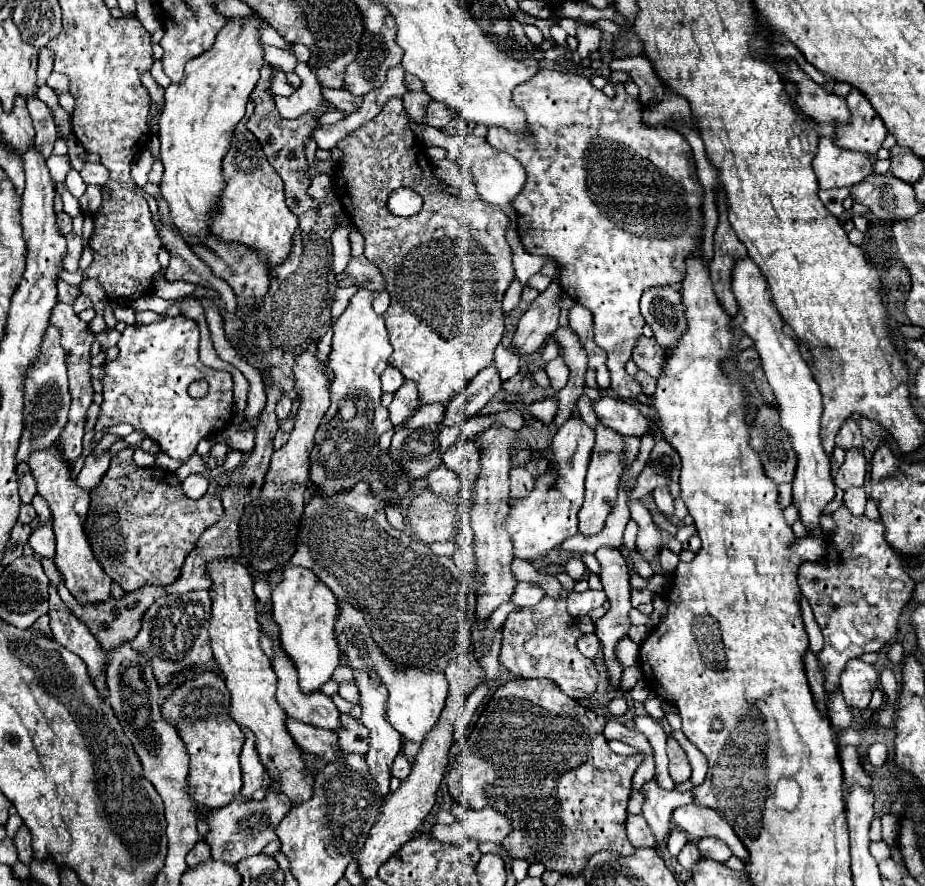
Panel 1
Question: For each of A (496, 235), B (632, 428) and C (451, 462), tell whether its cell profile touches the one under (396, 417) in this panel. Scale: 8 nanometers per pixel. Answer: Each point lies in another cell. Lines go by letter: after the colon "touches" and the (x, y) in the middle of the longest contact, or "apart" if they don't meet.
A: touches (416, 388)
B: apart
C: apart

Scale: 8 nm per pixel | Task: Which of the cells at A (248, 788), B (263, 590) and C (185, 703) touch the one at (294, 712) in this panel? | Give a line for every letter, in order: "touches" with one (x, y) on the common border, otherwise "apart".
A: apart
B: touches (265, 606)
C: apart

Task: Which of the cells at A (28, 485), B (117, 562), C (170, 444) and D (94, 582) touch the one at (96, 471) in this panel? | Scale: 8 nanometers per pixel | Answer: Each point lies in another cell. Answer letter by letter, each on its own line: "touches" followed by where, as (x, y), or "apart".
A: apart
B: touches (104, 475)
C: apart
D: touches (81, 487)

